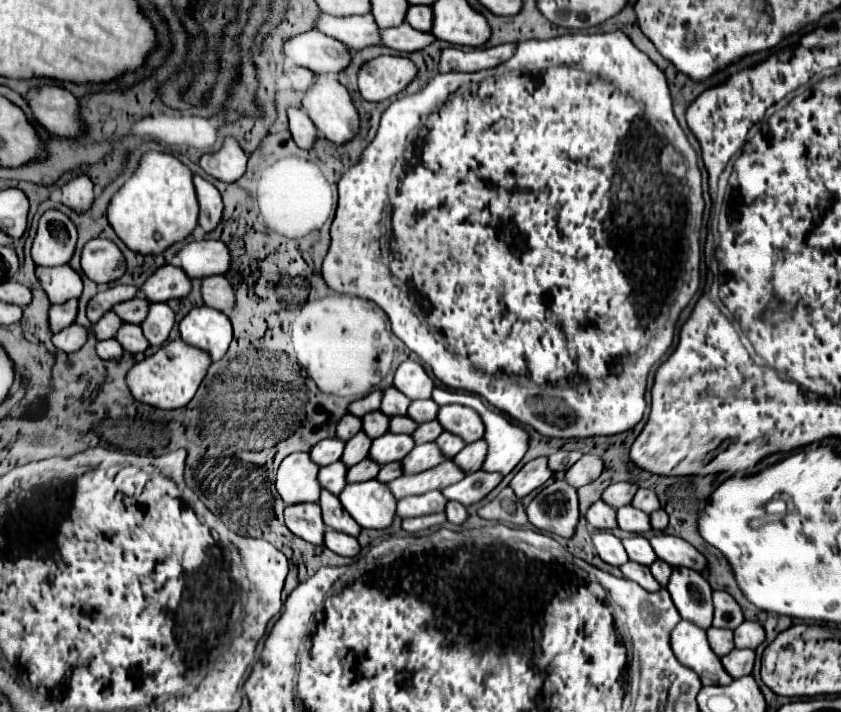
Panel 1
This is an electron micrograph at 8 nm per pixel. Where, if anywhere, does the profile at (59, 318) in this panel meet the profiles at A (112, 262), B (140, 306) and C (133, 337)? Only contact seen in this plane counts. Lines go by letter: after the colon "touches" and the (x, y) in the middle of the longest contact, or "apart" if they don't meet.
A: apart
B: apart
C: apart

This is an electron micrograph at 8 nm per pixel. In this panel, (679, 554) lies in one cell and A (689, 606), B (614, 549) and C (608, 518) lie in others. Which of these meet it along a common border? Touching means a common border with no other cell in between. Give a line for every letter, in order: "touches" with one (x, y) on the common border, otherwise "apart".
A: touches (689, 568)
B: apart
C: apart

